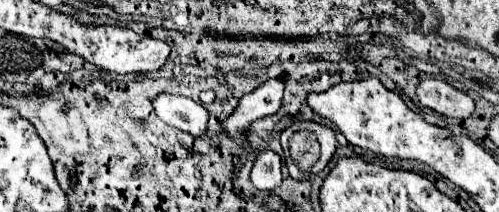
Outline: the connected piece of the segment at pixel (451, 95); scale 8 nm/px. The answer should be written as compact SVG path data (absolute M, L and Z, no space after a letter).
M429 78L423 80L417 86L417 96L419 102L443 116L449 118L467 118L473 112L473 98L457 88L453 88L449 82L445 80L437 80L437 78Z

